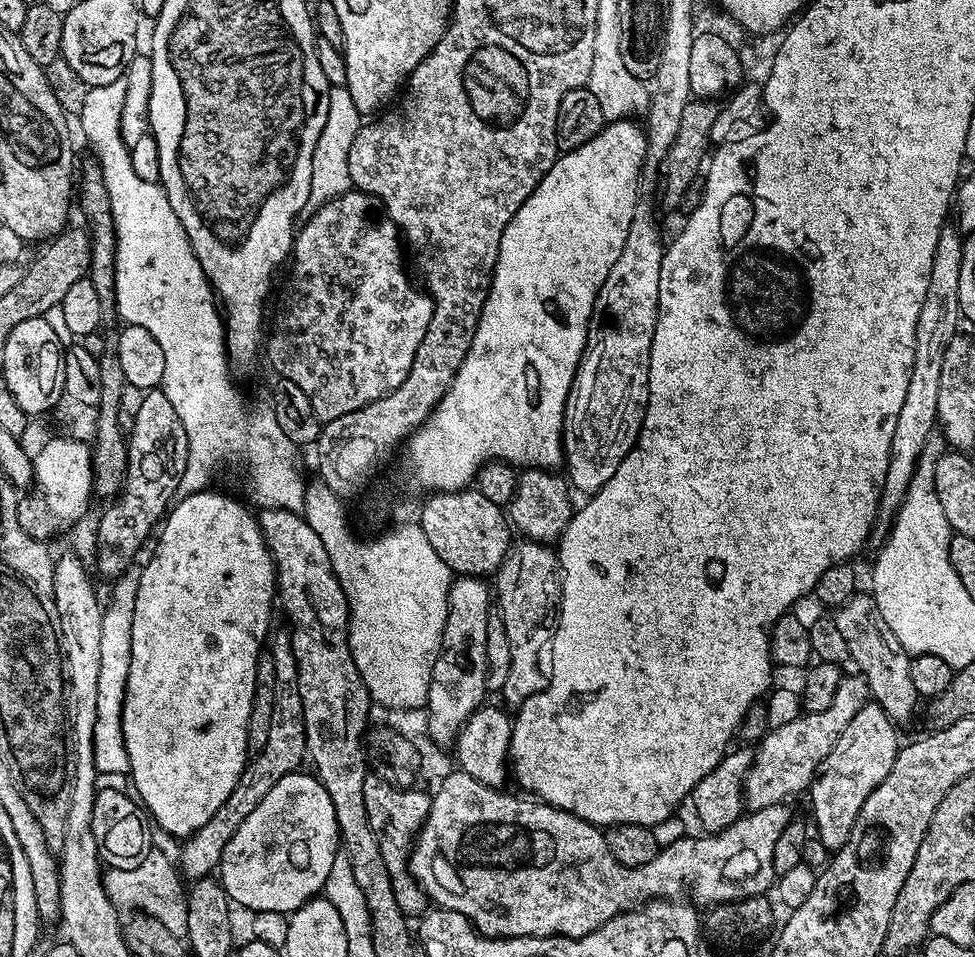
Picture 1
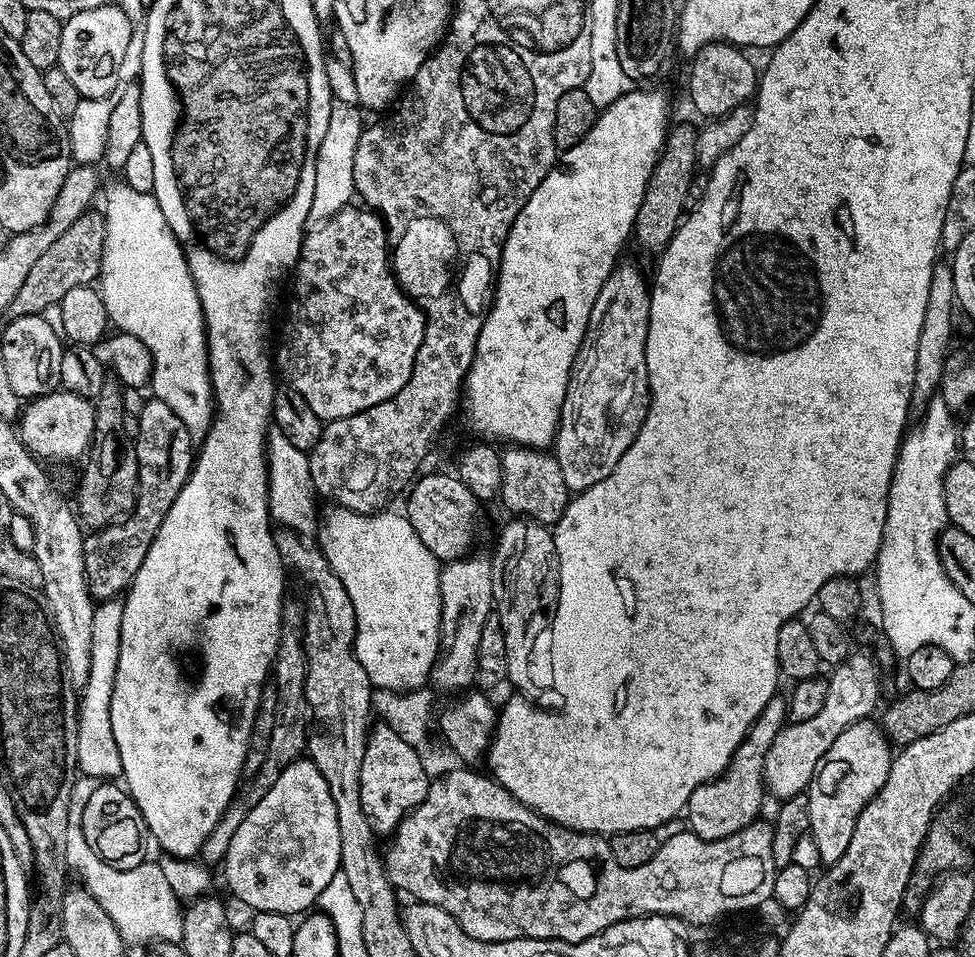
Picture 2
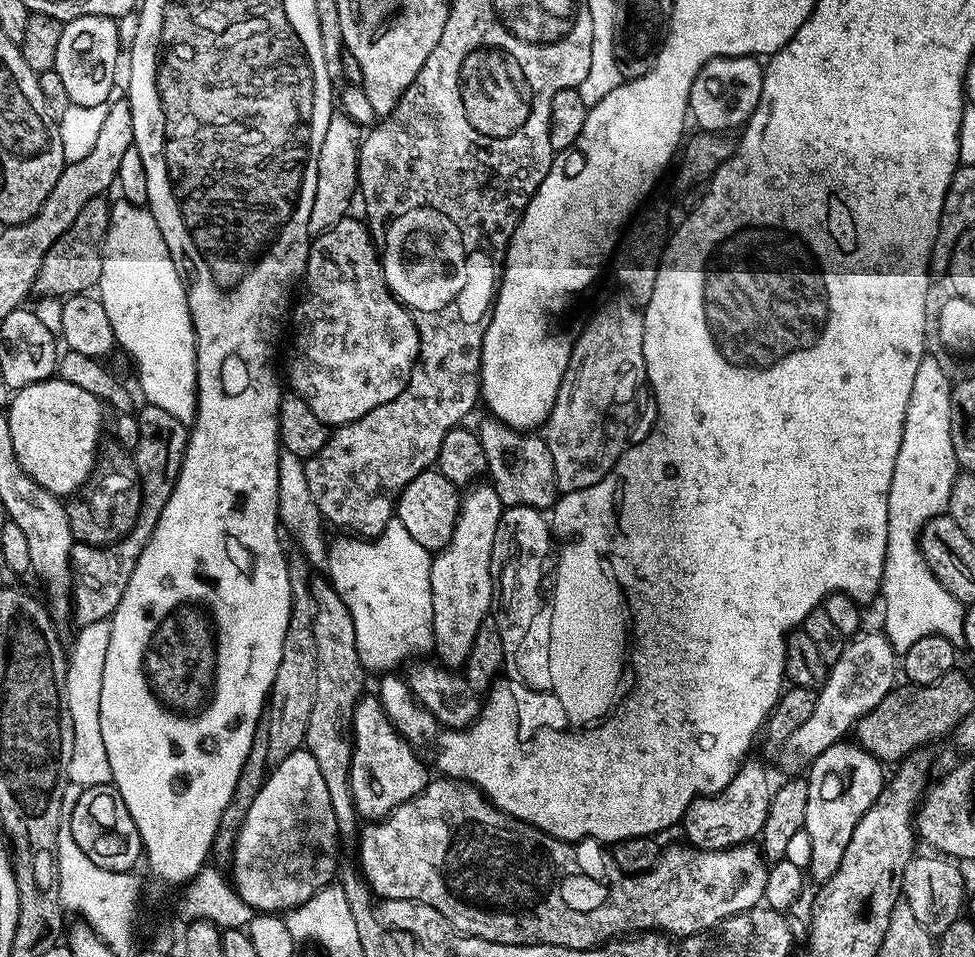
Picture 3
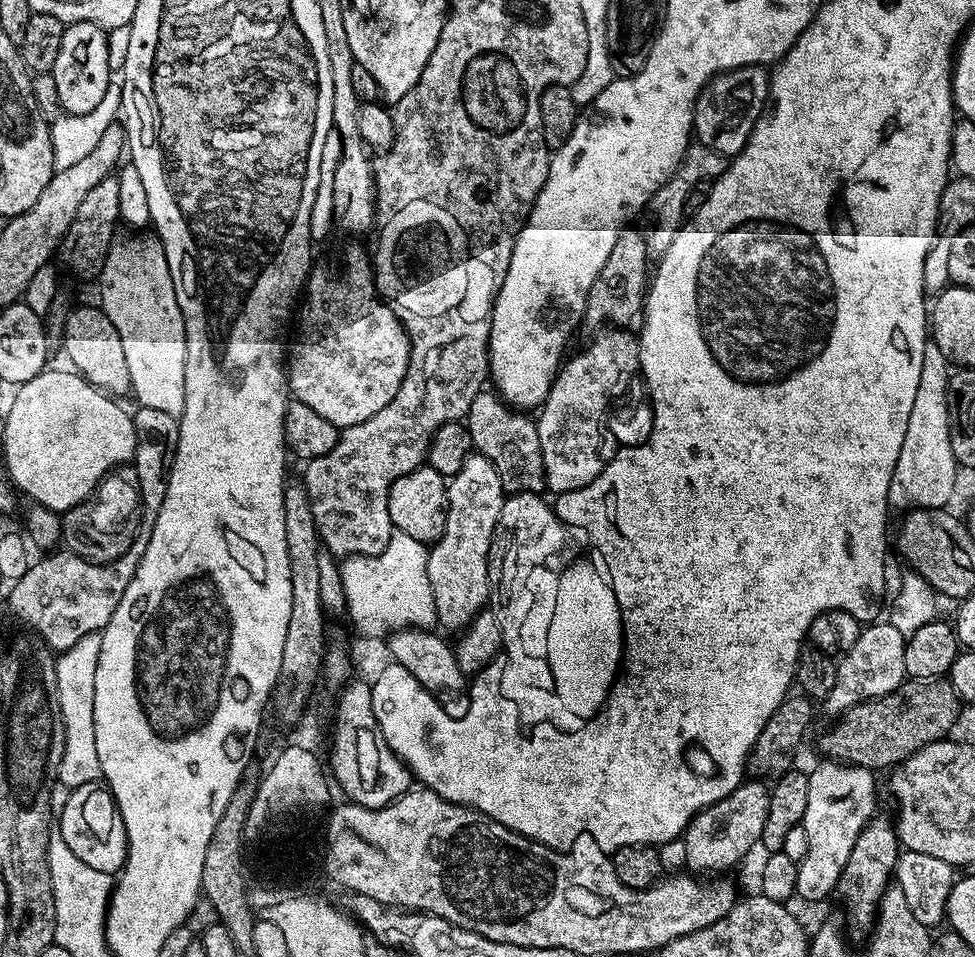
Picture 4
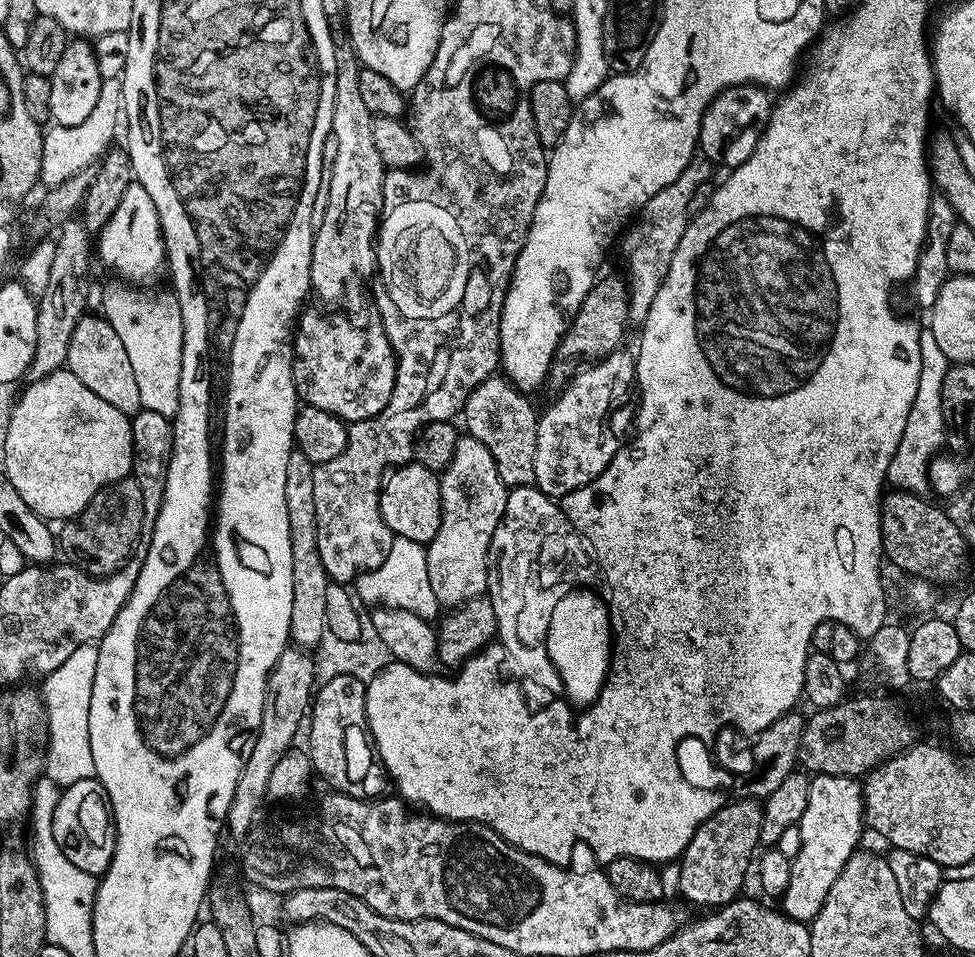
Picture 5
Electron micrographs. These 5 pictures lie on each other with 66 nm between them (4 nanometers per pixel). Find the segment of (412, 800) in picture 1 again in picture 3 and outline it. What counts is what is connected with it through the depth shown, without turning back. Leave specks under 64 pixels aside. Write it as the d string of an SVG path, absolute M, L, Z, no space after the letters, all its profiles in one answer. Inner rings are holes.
M361 695L352 715L352 765L348 781L357 813L365 821L375 822L389 816L395 808L402 806L402 802L423 792L430 773L416 757L419 756L417 749L393 727L392 720L380 704L379 695L368 695Z

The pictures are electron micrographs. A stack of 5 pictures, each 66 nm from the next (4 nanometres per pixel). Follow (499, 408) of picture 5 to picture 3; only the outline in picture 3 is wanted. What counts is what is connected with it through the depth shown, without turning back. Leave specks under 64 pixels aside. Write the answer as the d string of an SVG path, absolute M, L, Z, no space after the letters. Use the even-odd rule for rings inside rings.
M491 414L485 417L480 425L475 425L474 431L486 454L486 472L489 477L492 475L490 483L504 507L551 509L558 499L558 489L554 478L554 458L550 458L550 446L543 435L506 426L506 422Z

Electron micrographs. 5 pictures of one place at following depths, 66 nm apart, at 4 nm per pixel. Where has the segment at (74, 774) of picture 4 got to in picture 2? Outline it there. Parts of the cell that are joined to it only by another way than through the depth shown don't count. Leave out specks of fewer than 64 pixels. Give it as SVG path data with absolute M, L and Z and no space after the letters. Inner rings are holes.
M123 599L99 601L92 609L92 649L90 650L90 670L88 681L82 685L78 696L78 746L76 766L93 781L108 782L122 773L122 758L118 754L118 742L114 742L114 730L110 730L110 698L114 678L118 670L118 650L122 634Z

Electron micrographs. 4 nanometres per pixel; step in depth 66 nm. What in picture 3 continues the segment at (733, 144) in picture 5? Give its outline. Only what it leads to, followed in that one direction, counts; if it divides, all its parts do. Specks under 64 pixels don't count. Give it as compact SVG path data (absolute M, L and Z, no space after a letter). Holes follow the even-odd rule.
M714 56L707 60L690 86L688 111L702 132L732 134L743 129L762 98L764 64L755 56Z

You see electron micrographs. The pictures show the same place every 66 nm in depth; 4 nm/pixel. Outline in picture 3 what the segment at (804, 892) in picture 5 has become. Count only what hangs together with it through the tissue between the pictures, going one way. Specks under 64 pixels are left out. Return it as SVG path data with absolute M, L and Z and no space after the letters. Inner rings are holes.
M841 742L822 750L816 760L811 761L806 772L808 782L808 801L806 802L806 822L804 830L810 834L811 857L806 869L807 875L823 882L831 878L834 870L842 866L842 854L846 854L846 846L850 846L850 838L854 834L854 826L870 810L870 806L878 798L878 794L884 789L886 783L885 765L876 757L871 756L865 748L855 742Z

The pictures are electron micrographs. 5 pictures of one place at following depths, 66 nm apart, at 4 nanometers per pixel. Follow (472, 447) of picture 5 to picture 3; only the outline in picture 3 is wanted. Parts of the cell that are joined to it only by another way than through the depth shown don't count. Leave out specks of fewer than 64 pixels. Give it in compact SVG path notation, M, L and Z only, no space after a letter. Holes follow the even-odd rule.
M473 483L461 495L454 534L450 534L450 542L432 557L432 643L439 663L445 668L463 669L470 654L470 646L474 646L474 638L478 638L478 626L482 626L482 622L493 611L490 558L494 550L494 530L498 530L498 522L504 509L504 503L498 498L491 483Z

